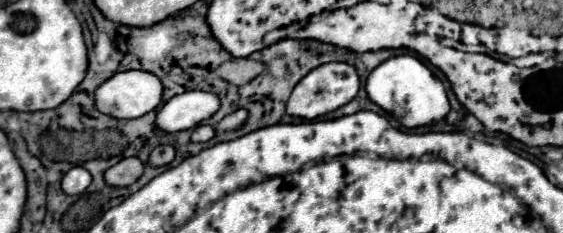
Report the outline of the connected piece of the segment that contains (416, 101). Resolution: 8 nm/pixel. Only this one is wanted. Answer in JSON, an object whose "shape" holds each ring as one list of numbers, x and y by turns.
{"shape":[[396,55,396,57,386,59,384,63,380,63,368,75,366,91,368,91,368,97,378,107,392,113,406,129,424,127,424,125,442,121,446,117,446,113,450,111,442,81,436,79,432,75,432,71,412,55]]}

